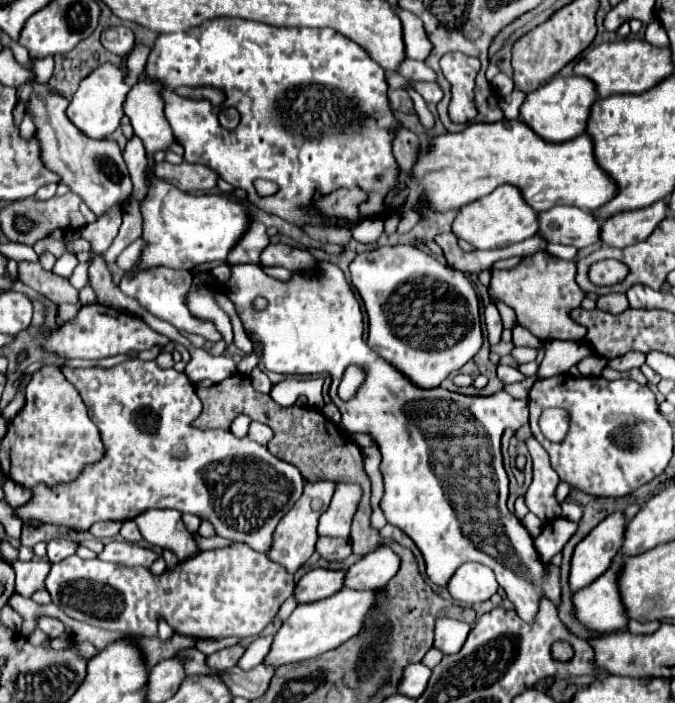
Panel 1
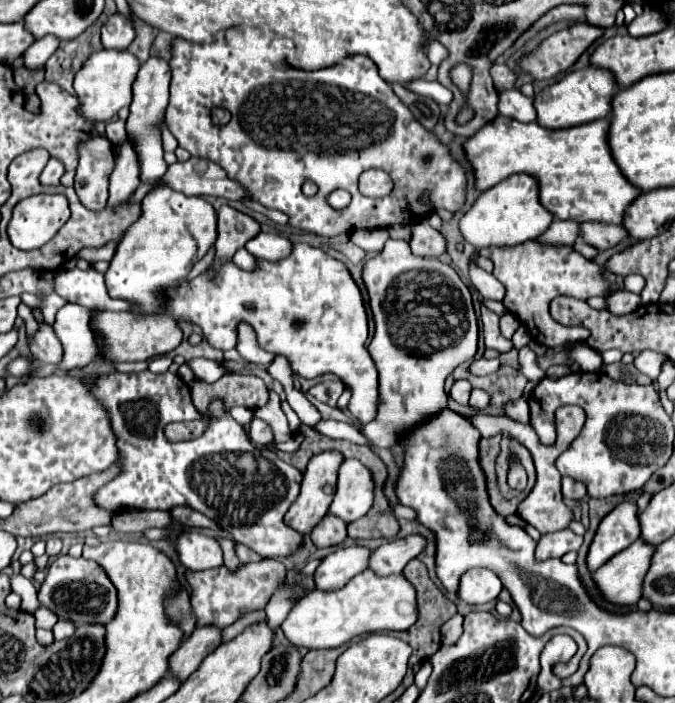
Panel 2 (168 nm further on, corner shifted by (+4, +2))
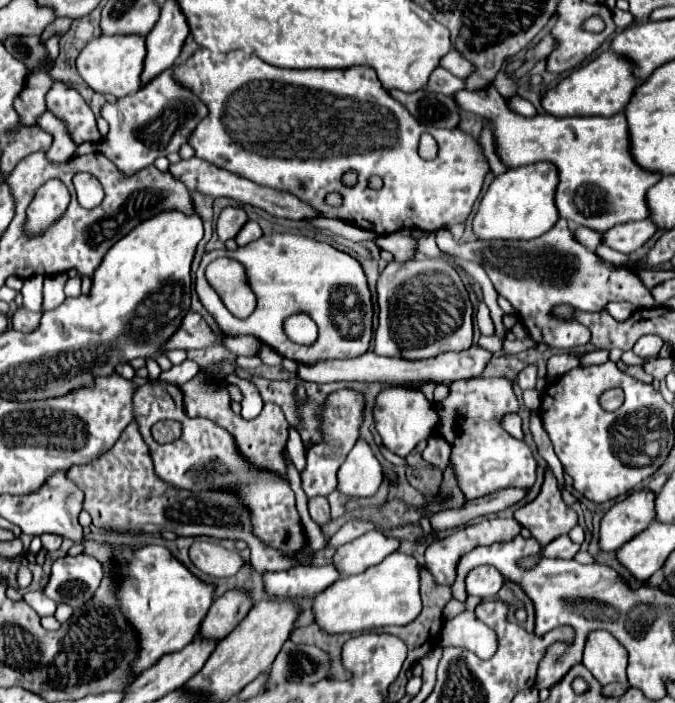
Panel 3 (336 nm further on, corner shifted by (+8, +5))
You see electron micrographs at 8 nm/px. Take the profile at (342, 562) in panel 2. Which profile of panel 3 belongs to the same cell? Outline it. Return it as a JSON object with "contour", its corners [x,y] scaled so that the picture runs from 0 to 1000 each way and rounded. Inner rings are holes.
{"contour":[[[560,754],[542,757],[539,762],[504,777],[495,791],[498,808],[519,819],[519,817],[533,817],[542,808],[563,802],[575,788],[587,785],[593,777],[593,768],[575,765]]]}

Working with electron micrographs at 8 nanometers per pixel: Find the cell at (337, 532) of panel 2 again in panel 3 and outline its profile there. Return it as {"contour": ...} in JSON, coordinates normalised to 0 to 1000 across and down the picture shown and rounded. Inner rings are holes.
{"contour":[[[468,706],[465,711],[456,711],[456,725],[459,725],[459,734],[468,745],[480,748],[489,743],[489,720],[480,706]]]}

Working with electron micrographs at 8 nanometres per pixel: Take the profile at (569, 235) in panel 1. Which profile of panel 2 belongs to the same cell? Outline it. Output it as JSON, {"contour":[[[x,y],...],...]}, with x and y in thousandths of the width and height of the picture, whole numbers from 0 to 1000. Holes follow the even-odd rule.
{"contour":[[[856,317],[859,323],[859,340],[865,340],[871,349],[883,354],[901,354],[919,346],[930,337],[930,331],[916,320],[898,320],[898,317]]]}

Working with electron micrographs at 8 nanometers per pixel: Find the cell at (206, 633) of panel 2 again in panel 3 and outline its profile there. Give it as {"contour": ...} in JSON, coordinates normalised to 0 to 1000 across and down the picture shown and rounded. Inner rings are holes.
{"contour":[[[338,839],[314,859],[308,876],[296,890],[296,905],[329,910],[353,890],[353,885],[364,879],[370,865],[373,865],[373,851],[367,842]]]}

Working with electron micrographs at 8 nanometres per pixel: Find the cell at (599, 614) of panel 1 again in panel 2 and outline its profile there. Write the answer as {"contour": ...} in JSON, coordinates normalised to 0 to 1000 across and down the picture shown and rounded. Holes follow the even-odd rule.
{"contour":[[[945,767],[892,807],[877,815],[889,846],[919,863],[939,863],[951,849],[951,824],[963,804],[963,789],[969,778]]]}

